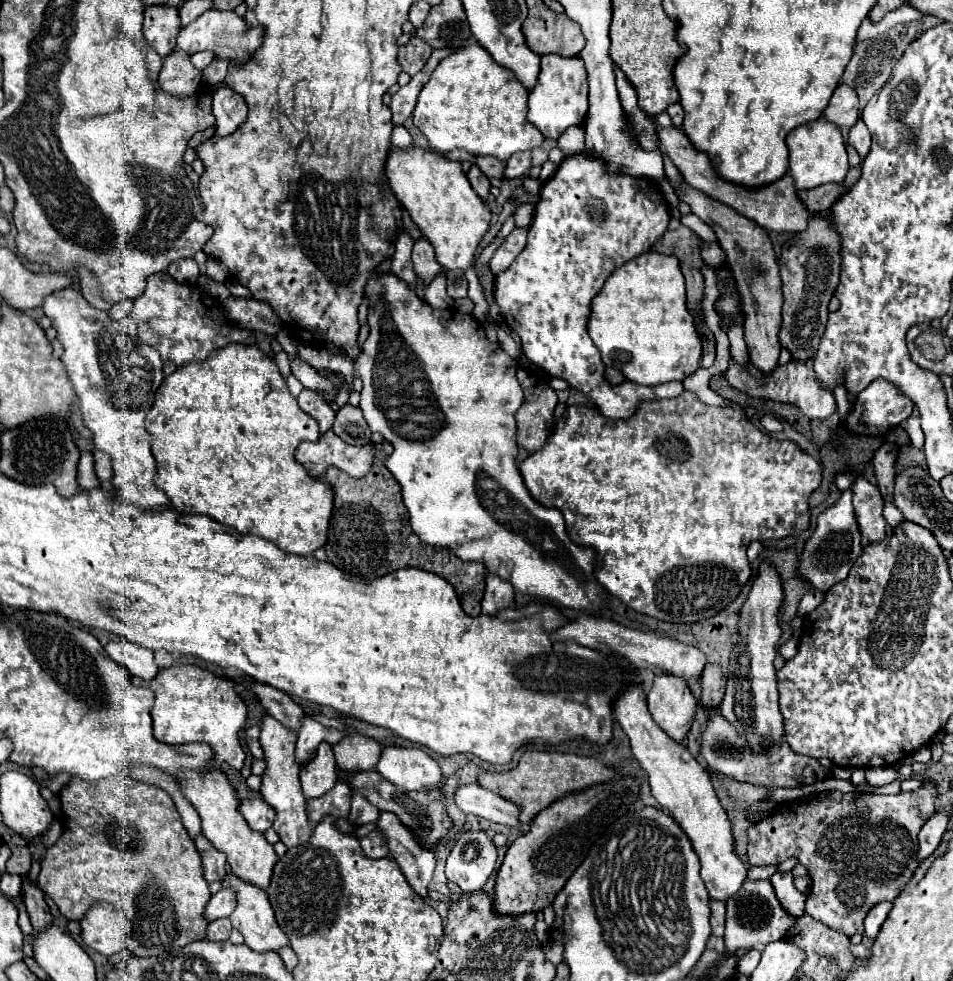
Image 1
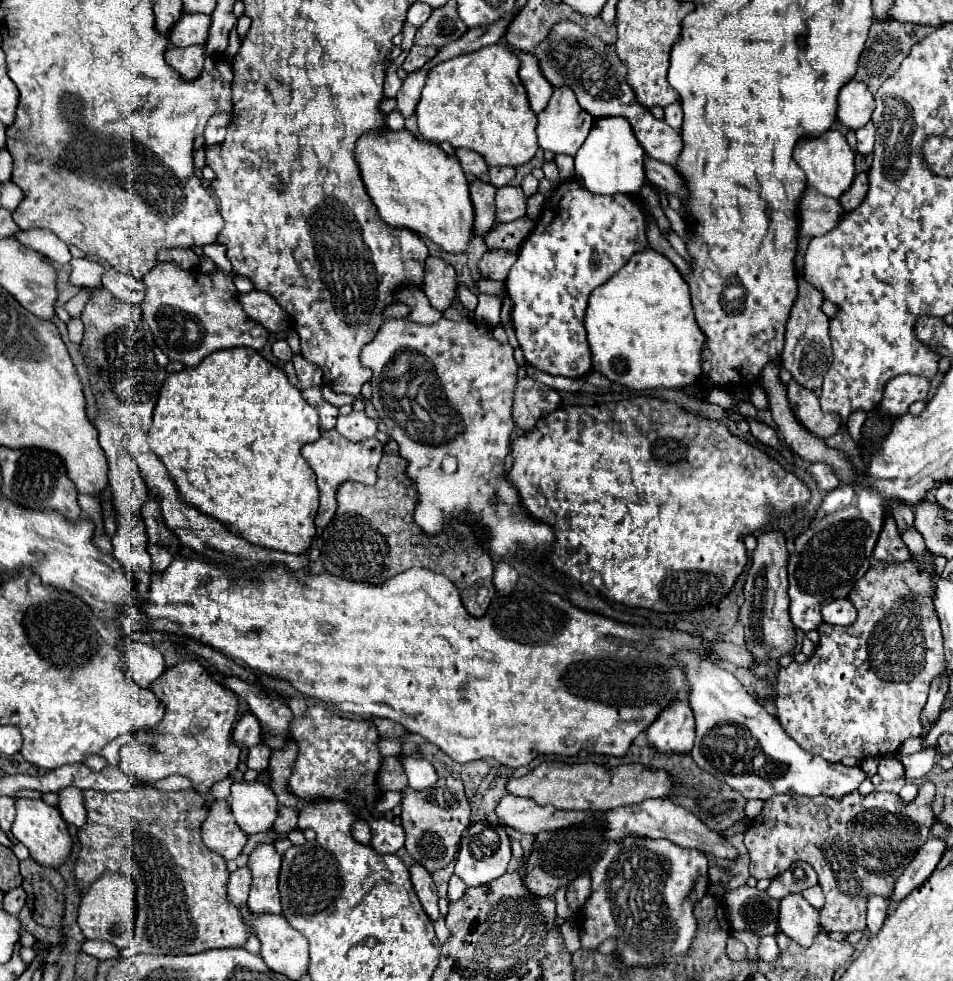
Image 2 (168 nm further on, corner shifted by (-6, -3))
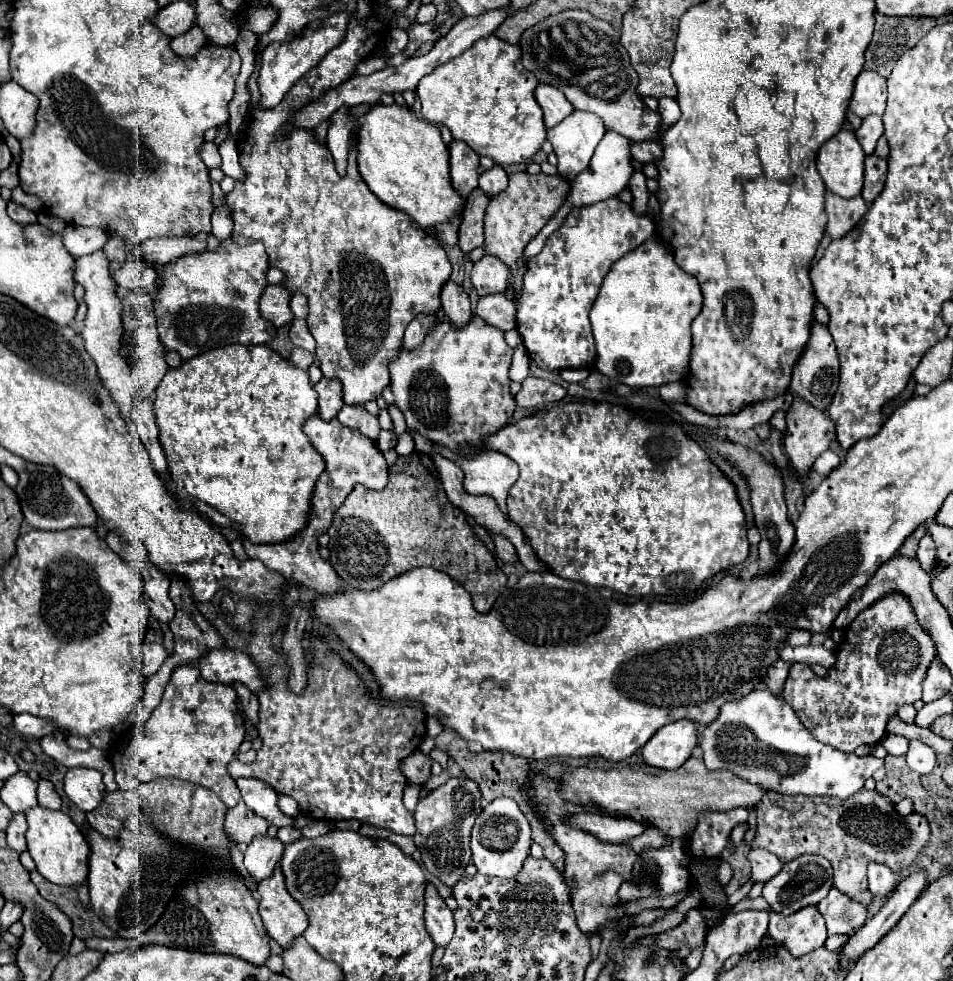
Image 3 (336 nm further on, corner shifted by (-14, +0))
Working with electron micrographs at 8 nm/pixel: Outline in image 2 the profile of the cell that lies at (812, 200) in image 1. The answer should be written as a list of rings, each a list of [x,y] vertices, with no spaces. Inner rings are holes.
[[[861,173],[861,175],[857,175],[855,177],[855,181],[851,183],[851,187],[839,197],[839,203],[843,205],[843,211],[847,213],[847,211],[853,211],[861,201],[863,201],[863,197],[865,197],[865,193],[867,193],[867,175],[865,173]]]

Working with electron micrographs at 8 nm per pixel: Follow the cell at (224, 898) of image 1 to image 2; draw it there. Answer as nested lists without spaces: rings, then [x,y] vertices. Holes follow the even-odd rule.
[[[247,867],[237,869],[227,883],[227,901],[237,905],[237,909],[241,905],[247,903],[247,895],[249,895],[249,885],[251,885],[251,875]]]

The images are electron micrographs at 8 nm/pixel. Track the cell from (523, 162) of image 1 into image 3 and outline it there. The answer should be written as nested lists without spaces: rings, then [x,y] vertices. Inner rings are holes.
[[[493,166],[489,170],[485,170],[481,176],[479,176],[479,190],[487,192],[487,196],[495,196],[499,194],[501,190],[507,188],[507,182],[509,182],[509,176],[507,172],[501,168],[501,166]]]

